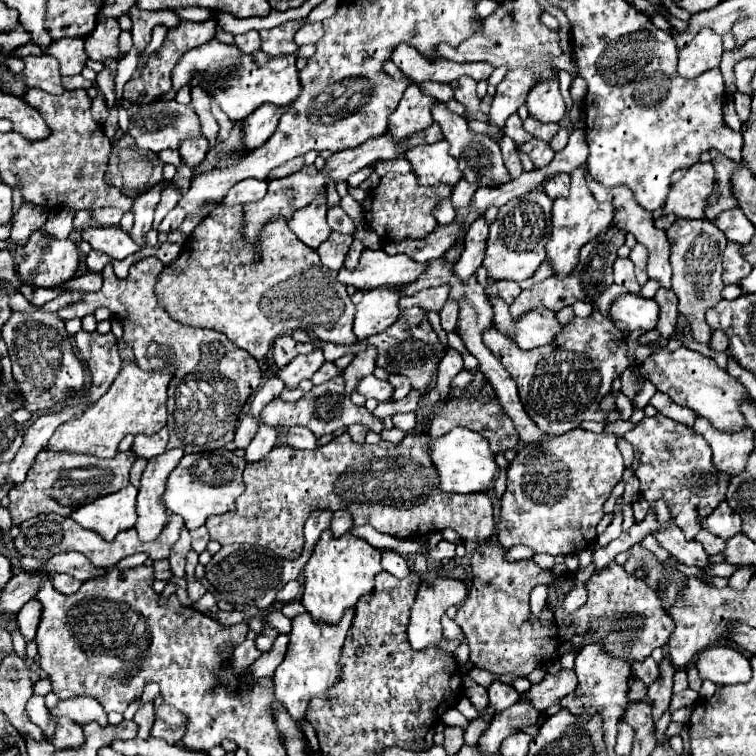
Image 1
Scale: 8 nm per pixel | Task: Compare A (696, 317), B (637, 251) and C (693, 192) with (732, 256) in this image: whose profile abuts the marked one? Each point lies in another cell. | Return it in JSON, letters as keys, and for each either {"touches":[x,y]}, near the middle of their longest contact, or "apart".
{"A":{"touches":[722,264]},"B":"apart","C":"apart"}

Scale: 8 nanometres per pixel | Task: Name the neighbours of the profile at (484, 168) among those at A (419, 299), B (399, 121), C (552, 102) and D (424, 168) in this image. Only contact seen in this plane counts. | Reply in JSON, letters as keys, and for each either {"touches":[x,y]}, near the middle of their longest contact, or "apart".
{"A":"apart","B":{"touches":[430,111]},"C":"apart","D":{"touches":[452,156]}}

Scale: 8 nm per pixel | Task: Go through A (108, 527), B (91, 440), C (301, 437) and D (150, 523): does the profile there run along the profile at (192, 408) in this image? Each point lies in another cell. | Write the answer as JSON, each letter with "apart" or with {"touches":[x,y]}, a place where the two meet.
{"A":"apart","B":{"touches":[166,398]},"C":"apart","D":{"touches":[177,448]}}

